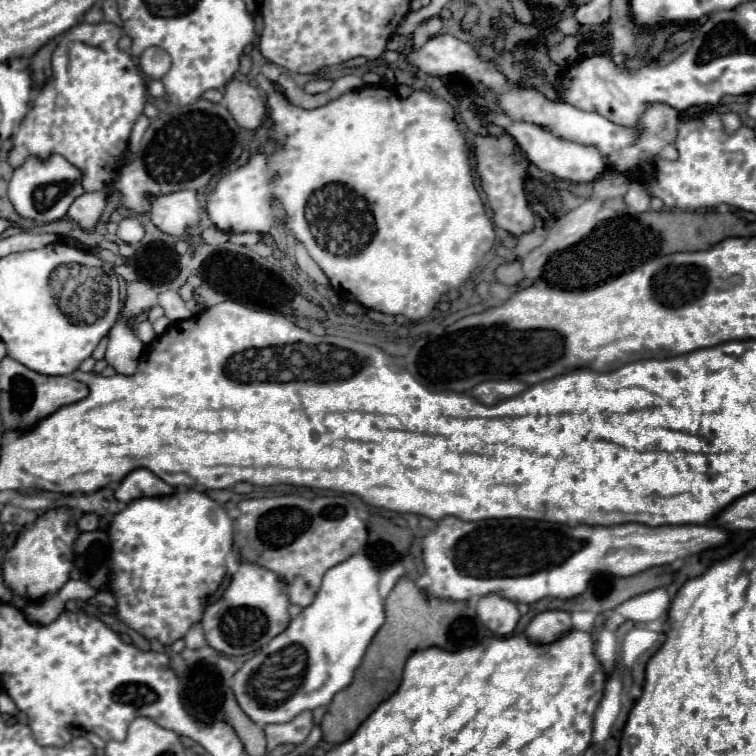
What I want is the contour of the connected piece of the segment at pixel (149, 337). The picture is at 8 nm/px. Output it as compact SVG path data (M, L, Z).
M145 319L145 321L141 321L139 325L137 325L137 337L147 345L147 343L151 343L157 335L155 335L155 331L153 331L153 325Z

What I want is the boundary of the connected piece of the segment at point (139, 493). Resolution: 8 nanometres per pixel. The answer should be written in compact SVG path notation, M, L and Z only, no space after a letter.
M147 469L131 471L115 489L115 497L123 503L129 503L139 497L167 497L173 493L175 493L175 487L167 485Z

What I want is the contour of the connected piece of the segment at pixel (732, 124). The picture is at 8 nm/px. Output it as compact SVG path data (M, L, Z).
M723 113L721 121L723 121L723 129L727 129L727 133L735 133L741 127L741 119L735 113Z

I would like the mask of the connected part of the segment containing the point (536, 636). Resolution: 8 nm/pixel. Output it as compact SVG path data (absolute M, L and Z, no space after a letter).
M545 611L529 623L525 635L535 645L549 645L549 643L555 643L557 639L561 639L563 635L567 635L571 629L573 629L573 625L571 625L569 613Z

